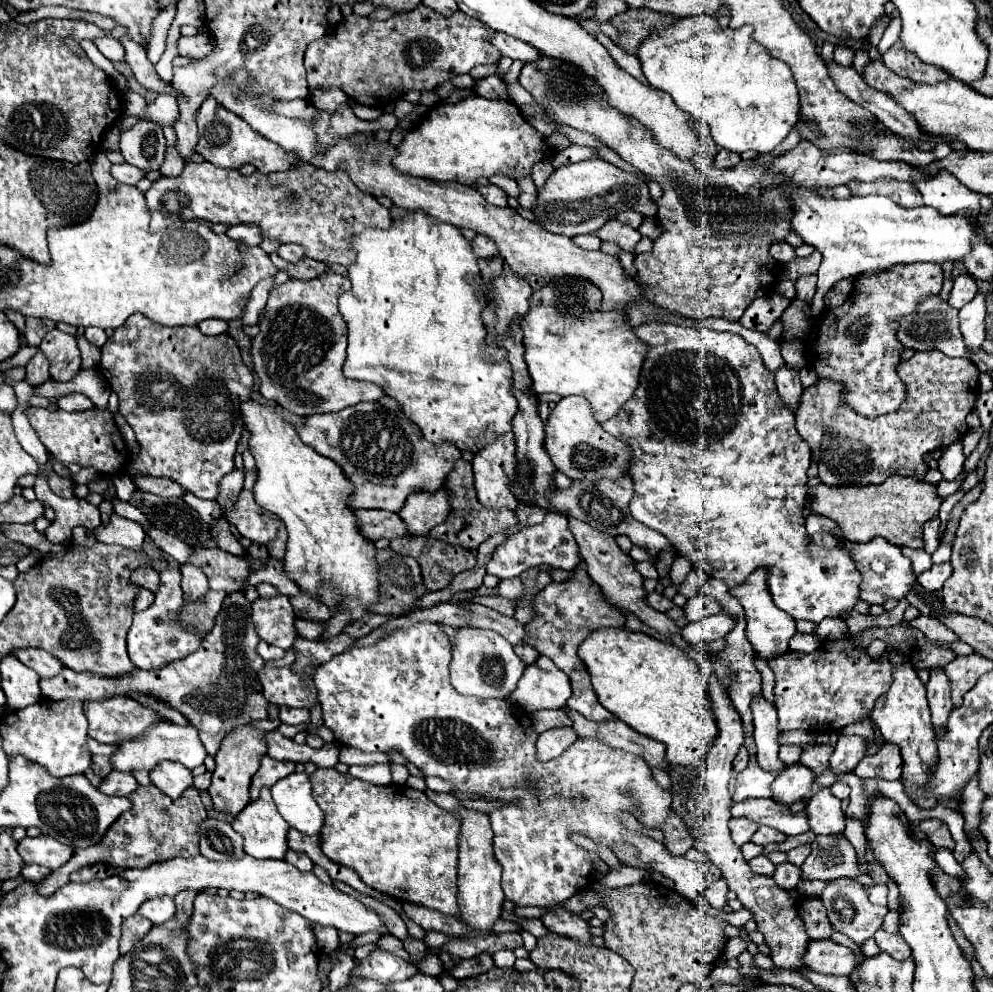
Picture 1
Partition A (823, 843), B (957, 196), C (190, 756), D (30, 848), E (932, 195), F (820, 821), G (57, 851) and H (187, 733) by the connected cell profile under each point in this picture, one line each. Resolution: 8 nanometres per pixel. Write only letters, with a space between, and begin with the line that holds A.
A
B E
C H
D G
F

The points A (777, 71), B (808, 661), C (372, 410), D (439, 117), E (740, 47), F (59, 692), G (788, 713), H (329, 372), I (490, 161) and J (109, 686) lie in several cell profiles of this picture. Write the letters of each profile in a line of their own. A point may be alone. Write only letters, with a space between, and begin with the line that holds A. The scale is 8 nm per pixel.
A E
B G
C
D I
F J
H

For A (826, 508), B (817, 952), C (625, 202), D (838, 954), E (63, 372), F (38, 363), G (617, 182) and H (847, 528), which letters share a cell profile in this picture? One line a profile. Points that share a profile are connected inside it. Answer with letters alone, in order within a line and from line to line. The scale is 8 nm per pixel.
A H
B D
C G
E
F

